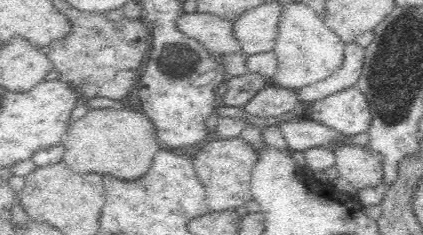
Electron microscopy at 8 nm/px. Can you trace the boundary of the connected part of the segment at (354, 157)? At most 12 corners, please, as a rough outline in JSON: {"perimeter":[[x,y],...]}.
{"perimeter":[[350,143],[327,146],[357,194],[383,183],[382,161]]}

